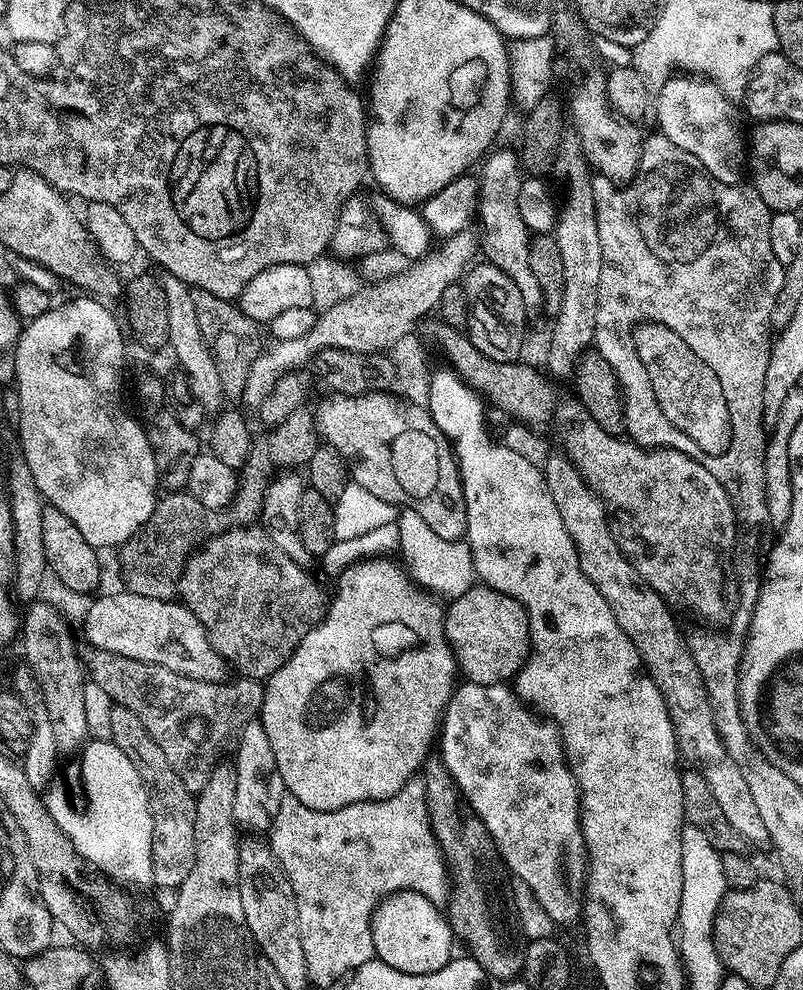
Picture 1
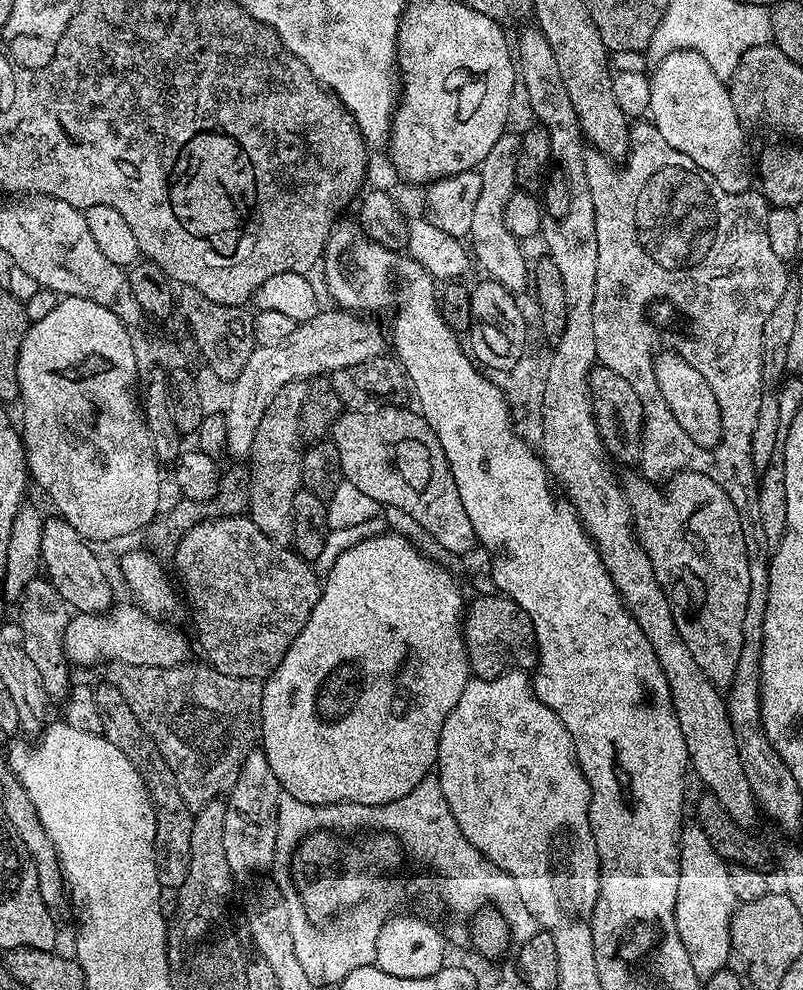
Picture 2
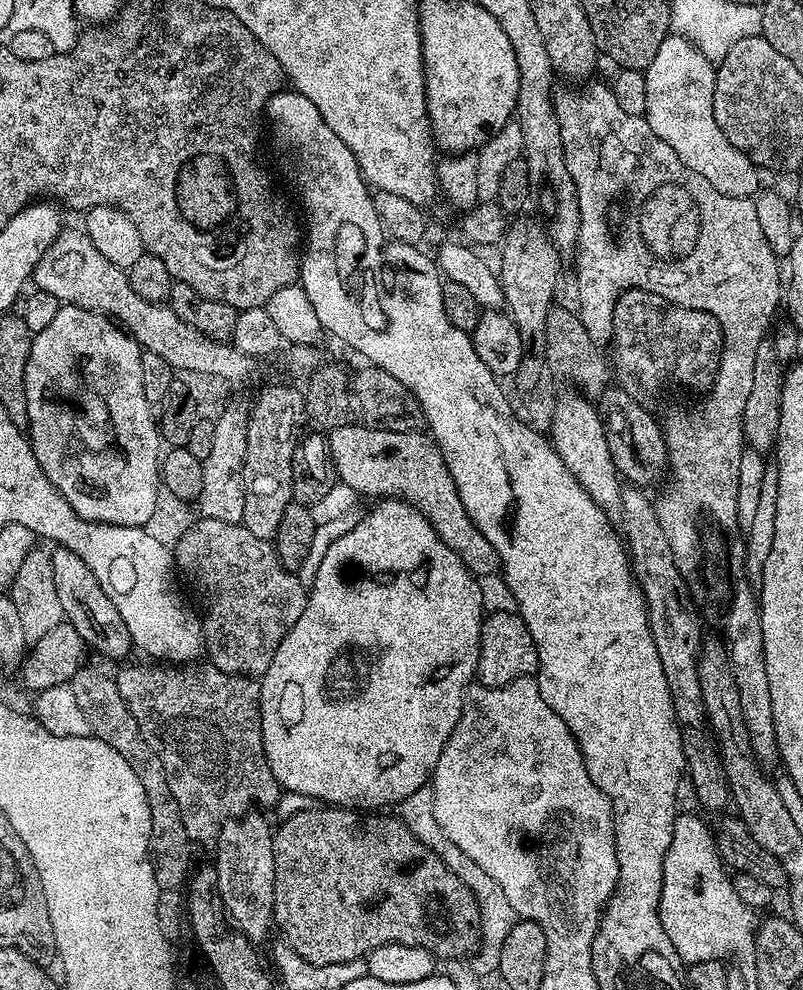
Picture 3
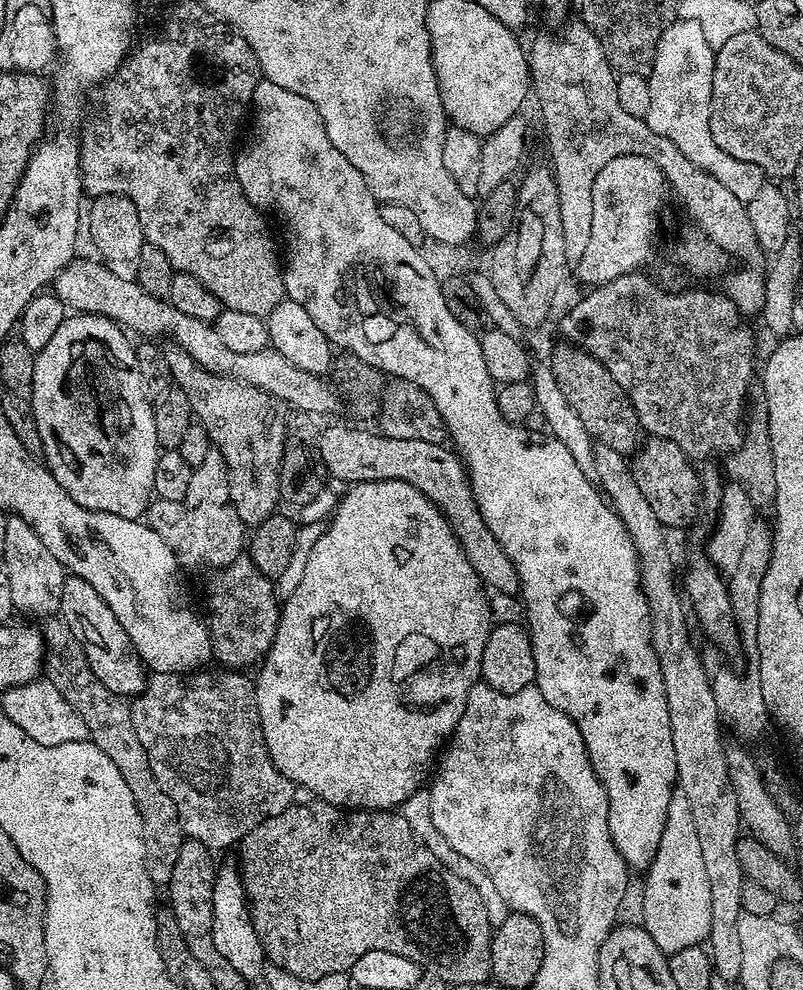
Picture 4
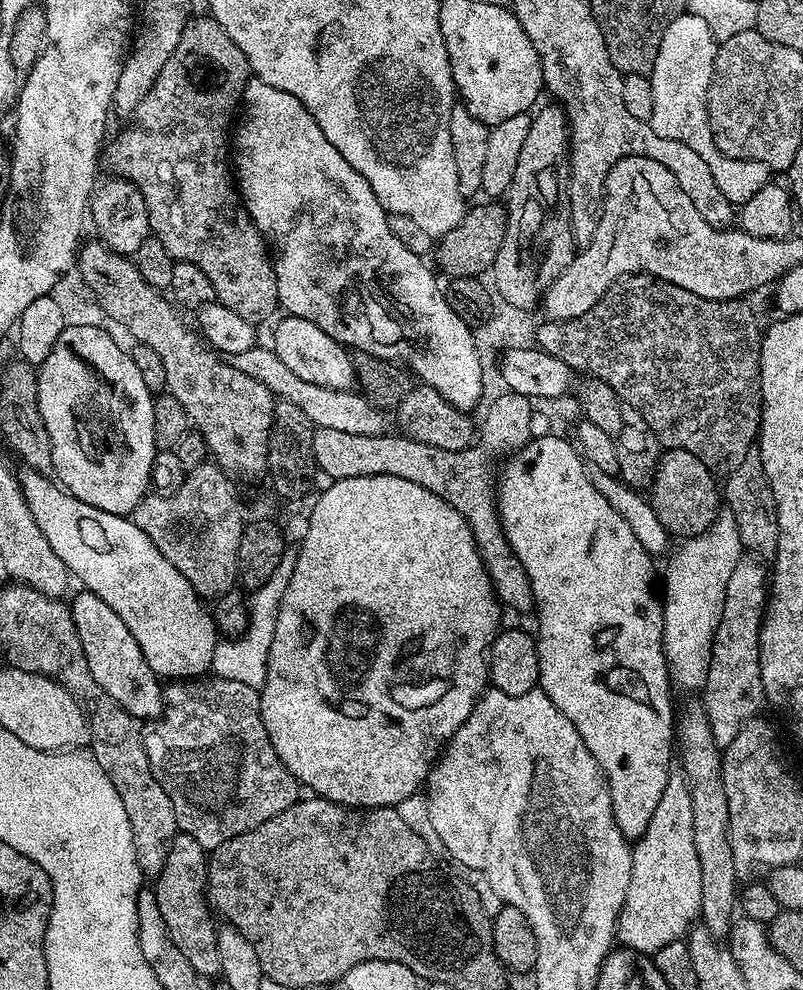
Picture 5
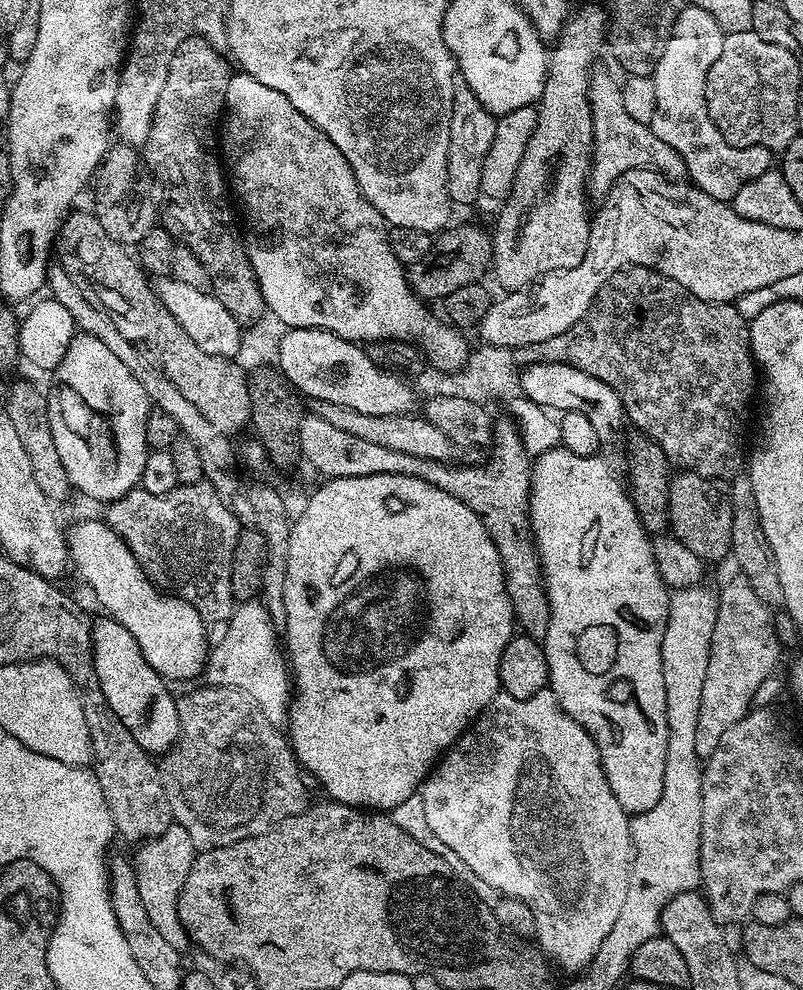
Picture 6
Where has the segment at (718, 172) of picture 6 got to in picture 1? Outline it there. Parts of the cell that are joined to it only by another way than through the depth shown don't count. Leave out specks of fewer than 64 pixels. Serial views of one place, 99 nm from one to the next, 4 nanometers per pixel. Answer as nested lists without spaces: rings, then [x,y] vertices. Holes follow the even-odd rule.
[[[688,74],[673,76],[660,85],[654,96],[654,116],[656,112],[659,131],[670,138],[678,150],[694,154],[700,167],[718,182],[739,185],[740,175],[746,172],[746,128],[744,132],[740,125],[741,109],[736,107],[717,84]]]

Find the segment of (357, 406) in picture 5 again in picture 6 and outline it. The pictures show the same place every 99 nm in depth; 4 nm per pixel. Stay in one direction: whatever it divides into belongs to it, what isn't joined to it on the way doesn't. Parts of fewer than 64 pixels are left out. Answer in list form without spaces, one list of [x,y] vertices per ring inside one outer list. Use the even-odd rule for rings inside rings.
[[[319,402],[314,411],[330,426],[338,426],[338,430],[346,430],[346,434],[354,434],[364,441],[377,446],[386,446],[389,450],[398,450],[402,454],[414,454],[414,458],[430,458],[431,460],[451,461],[454,449],[450,438],[442,434],[436,426],[425,420],[420,414],[402,416],[375,416],[374,414],[358,414],[358,410],[350,410],[348,406],[338,406],[334,402]]]

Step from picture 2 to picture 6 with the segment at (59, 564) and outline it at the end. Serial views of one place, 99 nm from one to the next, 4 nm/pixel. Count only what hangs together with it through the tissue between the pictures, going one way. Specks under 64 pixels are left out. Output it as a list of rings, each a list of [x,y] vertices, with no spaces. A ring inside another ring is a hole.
[[[103,618],[91,625],[92,661],[98,674],[98,682],[110,710],[118,714],[118,722],[130,730],[130,734],[149,754],[163,754],[180,737],[180,723],[176,700],[164,677],[160,676],[142,654],[134,634],[118,621]]]

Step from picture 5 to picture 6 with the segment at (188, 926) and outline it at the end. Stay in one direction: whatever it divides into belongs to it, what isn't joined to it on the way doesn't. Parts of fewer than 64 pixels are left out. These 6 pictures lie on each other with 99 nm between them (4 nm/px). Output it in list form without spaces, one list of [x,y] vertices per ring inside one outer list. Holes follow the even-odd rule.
[[[173,822],[171,826],[154,840],[143,841],[139,845],[134,859],[136,870],[136,885],[138,894],[142,897],[142,906],[146,906],[146,918],[154,922],[154,930],[174,946],[174,950],[181,954],[187,953],[190,948],[188,931],[182,926],[182,922],[176,913],[178,898],[182,886],[186,882],[186,874],[190,874],[190,866],[197,858],[197,851],[190,842],[190,834],[181,824]]]

